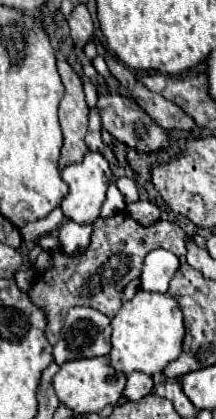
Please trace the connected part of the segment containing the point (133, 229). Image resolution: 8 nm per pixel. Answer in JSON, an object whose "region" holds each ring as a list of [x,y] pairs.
{"region":[[[119,212],[111,218],[97,218],[93,224],[93,236],[87,252],[79,258],[67,256],[63,252],[53,254],[53,270],[41,274],[35,286],[29,290],[29,298],[37,308],[45,312],[47,328],[45,336],[51,344],[59,338],[67,310],[73,306],[93,306],[105,316],[113,318],[121,308],[121,290],[135,278],[141,276],[143,258],[155,248],[167,248],[175,256],[187,254],[187,234],[175,224],[159,220],[153,226],[137,224],[129,214]]]}

